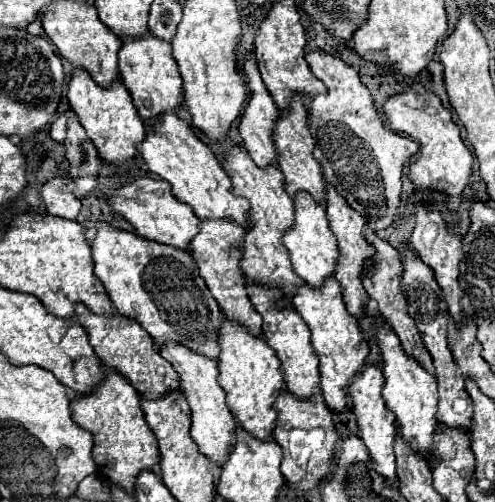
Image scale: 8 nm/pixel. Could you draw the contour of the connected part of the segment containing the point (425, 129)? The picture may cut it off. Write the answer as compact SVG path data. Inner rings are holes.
M411 83L405 93L399 93L389 99L383 105L383 111L393 131L407 133L413 141L419 143L417 161L409 167L409 179L415 189L443 193L449 211L457 211L461 203L461 193L471 177L473 153L465 147L461 131L451 119L451 111L445 109L441 101L421 83Z

